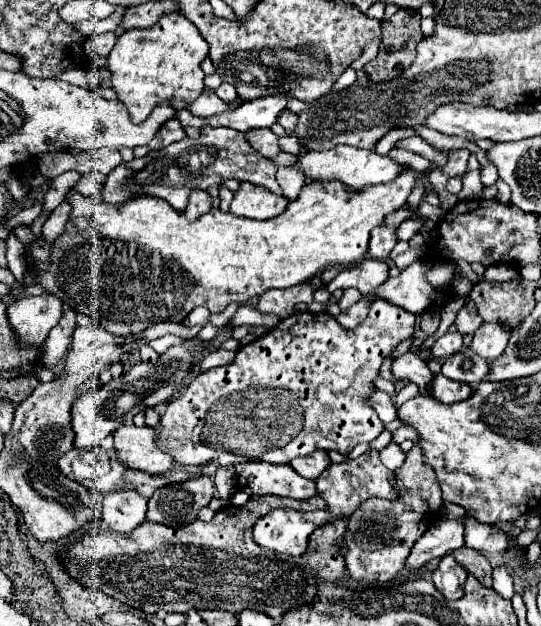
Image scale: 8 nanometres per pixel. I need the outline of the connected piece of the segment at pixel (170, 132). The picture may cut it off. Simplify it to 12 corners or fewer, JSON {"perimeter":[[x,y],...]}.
{"perimeter":[[176,117],[168,119],[150,145],[134,149],[134,157],[184,139],[184,127]]}

